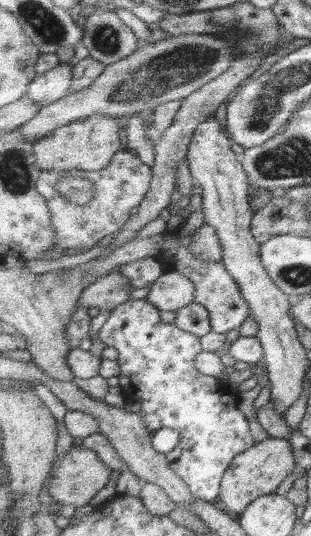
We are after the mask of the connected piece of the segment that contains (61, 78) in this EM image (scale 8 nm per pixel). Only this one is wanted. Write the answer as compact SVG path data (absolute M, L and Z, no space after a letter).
M74 62L59 63L51 70L38 74L31 82L25 97L43 108L71 93L73 77Z

